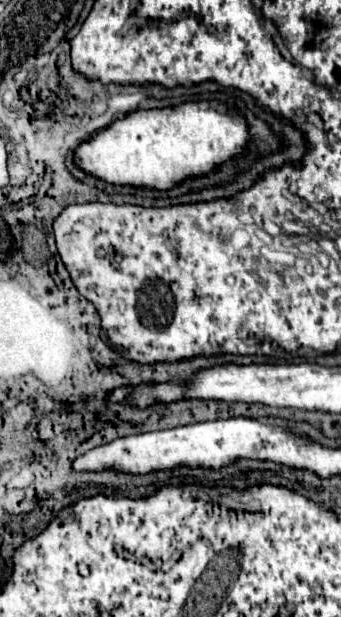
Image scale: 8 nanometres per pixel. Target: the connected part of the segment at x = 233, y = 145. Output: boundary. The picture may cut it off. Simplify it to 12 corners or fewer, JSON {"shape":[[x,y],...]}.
{"shape":[[219,102],[141,110],[75,152],[111,184],[167,190],[241,152]]}

